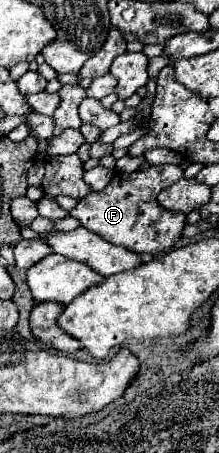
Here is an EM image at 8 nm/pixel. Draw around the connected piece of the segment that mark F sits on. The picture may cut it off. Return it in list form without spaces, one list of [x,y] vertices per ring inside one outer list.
[[[175,164],[149,166],[147,170],[137,170],[131,174],[117,172],[103,192],[91,192],[73,210],[71,216],[77,218],[85,228],[97,232],[105,240],[125,246],[137,254],[165,254],[181,238],[187,224],[187,216],[181,212],[169,212],[157,204],[157,194],[183,178],[183,168]]]

